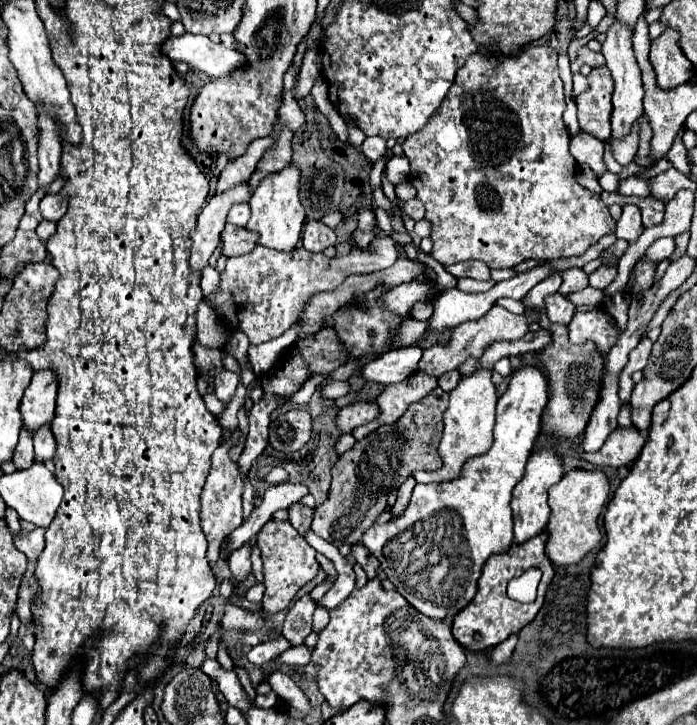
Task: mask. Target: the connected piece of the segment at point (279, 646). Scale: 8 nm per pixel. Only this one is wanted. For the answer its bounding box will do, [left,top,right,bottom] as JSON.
[247,637,289,663]

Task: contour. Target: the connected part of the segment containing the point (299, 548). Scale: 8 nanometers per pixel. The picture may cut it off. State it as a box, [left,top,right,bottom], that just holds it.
[257,519,319,613]

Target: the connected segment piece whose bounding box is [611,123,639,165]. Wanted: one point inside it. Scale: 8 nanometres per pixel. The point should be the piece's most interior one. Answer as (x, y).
(623, 151)

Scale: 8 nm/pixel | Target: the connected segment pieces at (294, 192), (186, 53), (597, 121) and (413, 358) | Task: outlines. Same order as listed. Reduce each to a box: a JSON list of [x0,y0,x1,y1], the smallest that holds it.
[[245,165,305,251],[161,35,245,77],[577,67,613,139],[363,347,421,385]]

